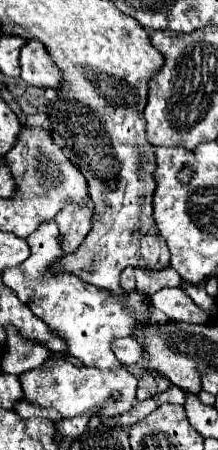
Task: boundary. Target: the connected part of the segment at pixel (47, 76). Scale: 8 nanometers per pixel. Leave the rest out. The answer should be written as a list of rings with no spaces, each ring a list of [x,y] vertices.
[[[30,40],[20,50],[22,78],[38,88],[58,88],[62,72],[48,56],[46,48],[38,40]]]

